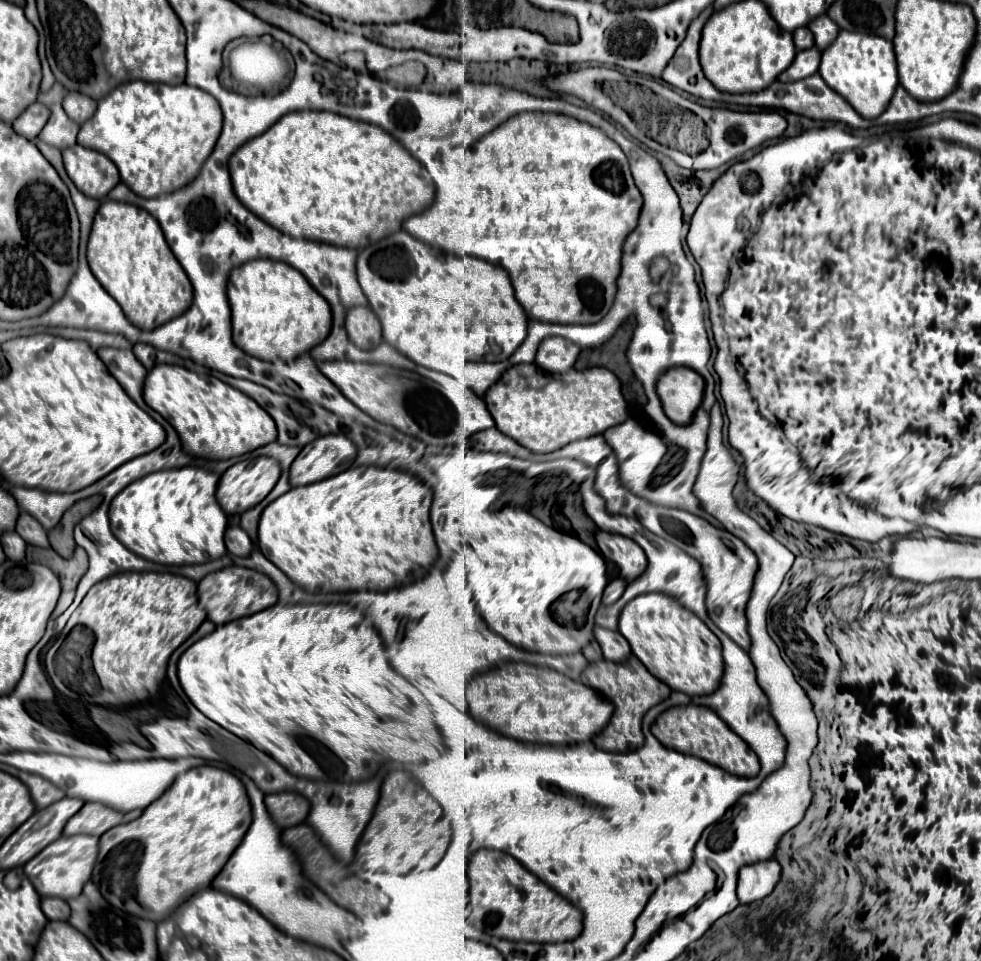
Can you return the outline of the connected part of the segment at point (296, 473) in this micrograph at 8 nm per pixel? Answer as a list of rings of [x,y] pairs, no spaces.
[[[328,434],[302,448],[290,468],[290,484],[306,486],[348,470],[356,460],[356,446],[344,434]]]

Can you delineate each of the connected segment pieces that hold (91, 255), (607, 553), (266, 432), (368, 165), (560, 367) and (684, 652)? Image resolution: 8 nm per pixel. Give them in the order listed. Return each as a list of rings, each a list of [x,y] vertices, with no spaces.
[[[102,202],[88,240],[88,264],[102,288],[140,330],[154,330],[184,314],[192,304],[192,284],[184,268],[168,248],[158,222],[138,206]]]
[[[596,532],[596,544],[602,556],[620,568],[620,576],[626,582],[634,582],[648,566],[644,550],[640,550],[640,546],[636,546],[636,542],[630,538]]]
[[[154,366],[144,384],[144,400],[174,426],[182,440],[182,450],[196,458],[228,460],[266,446],[278,436],[270,414],[252,398],[214,376],[204,378],[182,366]]]
[[[310,110],[282,116],[268,132],[240,146],[230,158],[230,178],[238,200],[282,234],[354,250],[398,232],[402,222],[424,212],[436,194],[428,170],[388,132],[340,114]]]
[[[552,336],[542,340],[538,352],[536,352],[536,364],[550,372],[550,374],[562,374],[572,370],[576,358],[580,354],[580,348],[564,338]]]
[[[644,594],[634,598],[620,614],[620,634],[630,642],[636,658],[658,680],[688,696],[712,694],[722,680],[722,644],[716,634],[690,610],[672,602],[666,594]]]

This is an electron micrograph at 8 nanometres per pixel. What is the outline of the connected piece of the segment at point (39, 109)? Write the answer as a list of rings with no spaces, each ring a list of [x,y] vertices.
[[[34,102],[32,106],[28,106],[28,110],[24,110],[24,114],[20,118],[16,118],[16,122],[12,126],[20,136],[34,140],[40,134],[42,126],[48,122],[48,118],[50,118],[48,106]]]

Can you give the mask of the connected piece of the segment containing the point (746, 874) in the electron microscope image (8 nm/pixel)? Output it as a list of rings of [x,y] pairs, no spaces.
[[[762,860],[748,864],[738,874],[738,900],[740,904],[750,904],[772,894],[780,880],[780,864],[772,860]]]

